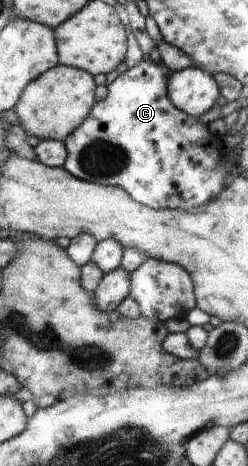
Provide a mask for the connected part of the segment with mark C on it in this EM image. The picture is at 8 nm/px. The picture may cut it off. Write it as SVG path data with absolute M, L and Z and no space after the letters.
M149 58L118 74L107 85L107 97L96 102L88 119L63 141L67 149L63 168L74 177L93 184L120 186L137 202L151 208L198 210L218 196L224 189L224 173L220 171L222 146L197 117L184 113L172 103L166 90L169 75L162 63L154 64Z

